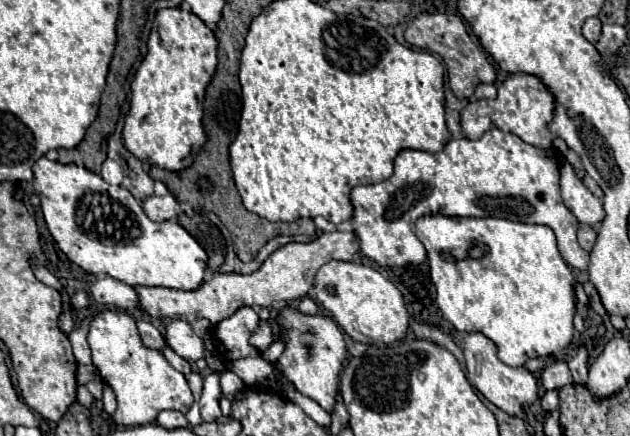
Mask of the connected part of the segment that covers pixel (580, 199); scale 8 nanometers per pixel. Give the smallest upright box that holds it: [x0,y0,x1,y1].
[560,161,606,225]

